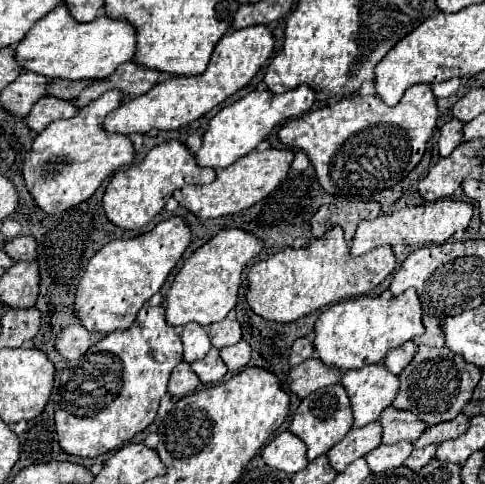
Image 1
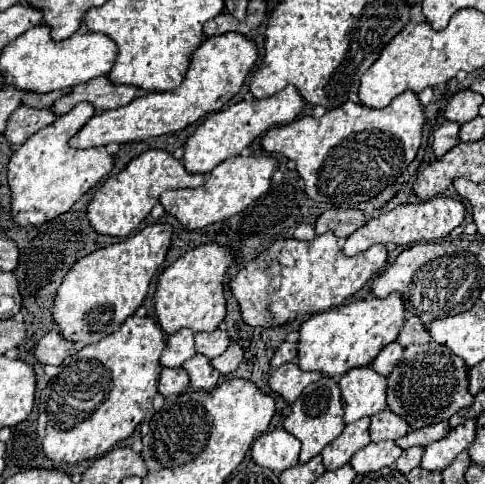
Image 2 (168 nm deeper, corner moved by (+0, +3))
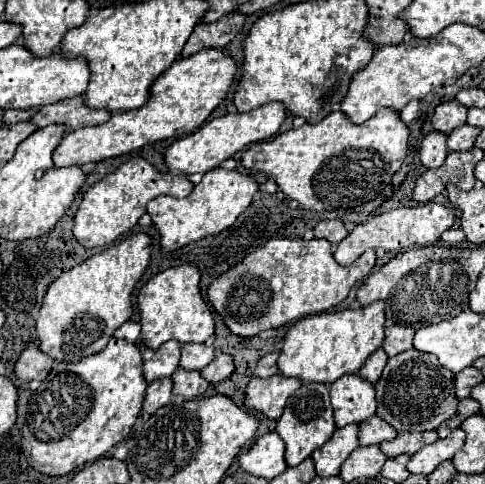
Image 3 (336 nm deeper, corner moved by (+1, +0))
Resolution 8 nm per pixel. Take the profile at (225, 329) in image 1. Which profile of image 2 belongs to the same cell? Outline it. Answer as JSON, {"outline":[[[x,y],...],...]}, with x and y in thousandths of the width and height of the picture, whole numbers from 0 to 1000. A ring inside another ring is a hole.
{"outline":[[[441,682],[441,686],[404,686],[400,690],[400,719],[404,731],[421,731],[425,740],[454,736],[466,715],[474,711],[466,682]]]}

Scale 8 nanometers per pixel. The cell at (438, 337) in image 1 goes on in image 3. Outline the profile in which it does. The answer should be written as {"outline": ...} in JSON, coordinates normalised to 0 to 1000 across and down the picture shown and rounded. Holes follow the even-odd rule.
{"outline":[[[827,671],[798,676],[790,721],[798,725],[802,738],[810,738],[827,725],[839,725],[852,717],[852,692],[856,692],[856,684],[847,676],[827,676]]]}

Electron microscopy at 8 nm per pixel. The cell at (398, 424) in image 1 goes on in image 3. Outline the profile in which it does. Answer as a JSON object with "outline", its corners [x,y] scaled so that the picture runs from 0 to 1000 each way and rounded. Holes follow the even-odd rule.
{"outline":[[[769,857],[740,878],[740,915],[744,919],[781,919],[781,915],[814,907],[814,903],[819,903],[819,890],[806,886],[806,878],[798,878],[798,870],[790,870],[781,857]]]}

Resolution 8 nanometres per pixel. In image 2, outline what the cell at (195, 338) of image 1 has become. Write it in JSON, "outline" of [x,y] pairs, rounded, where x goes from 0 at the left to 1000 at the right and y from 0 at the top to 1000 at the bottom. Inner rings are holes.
{"outline":[[[367,682],[363,690],[355,690],[346,698],[342,719],[334,723],[330,756],[371,760],[379,752],[379,744],[388,744],[388,740],[396,740],[404,731],[396,707],[400,707],[400,686],[396,682]]]}

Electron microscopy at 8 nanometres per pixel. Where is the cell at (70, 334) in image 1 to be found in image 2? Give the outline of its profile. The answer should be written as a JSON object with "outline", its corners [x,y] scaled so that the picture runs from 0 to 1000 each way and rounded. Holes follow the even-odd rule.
{"outline":[[[99,686],[95,694],[82,698],[82,707],[70,719],[70,736],[82,752],[107,752],[120,756],[132,740],[157,731],[161,715],[148,715],[148,707],[132,707],[120,686]]]}

